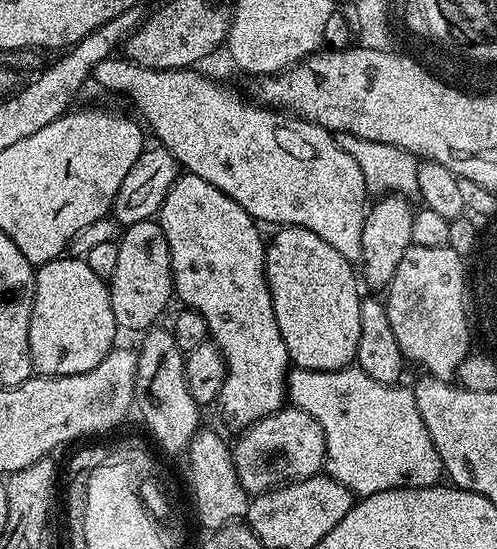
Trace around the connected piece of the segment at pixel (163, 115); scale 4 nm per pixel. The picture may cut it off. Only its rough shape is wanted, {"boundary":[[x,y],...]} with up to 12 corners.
{"boundary":[[111,55],[183,170],[361,262],[368,190],[337,136],[194,67]]}

